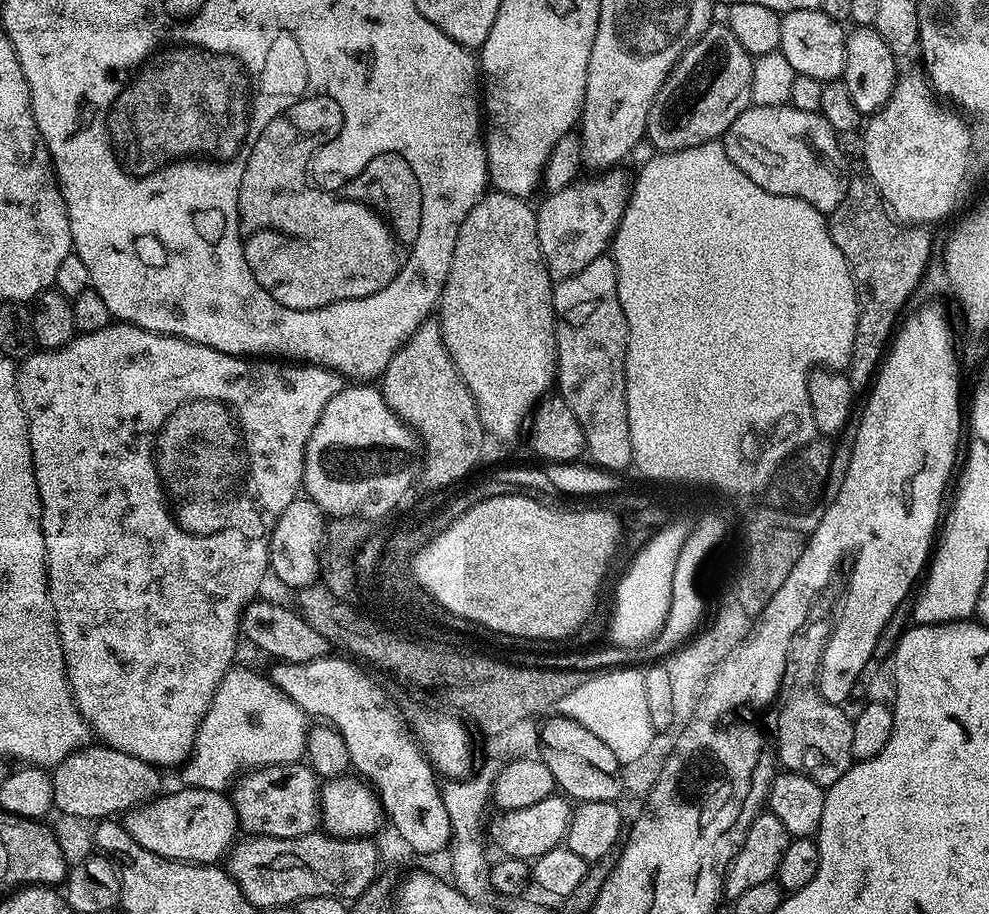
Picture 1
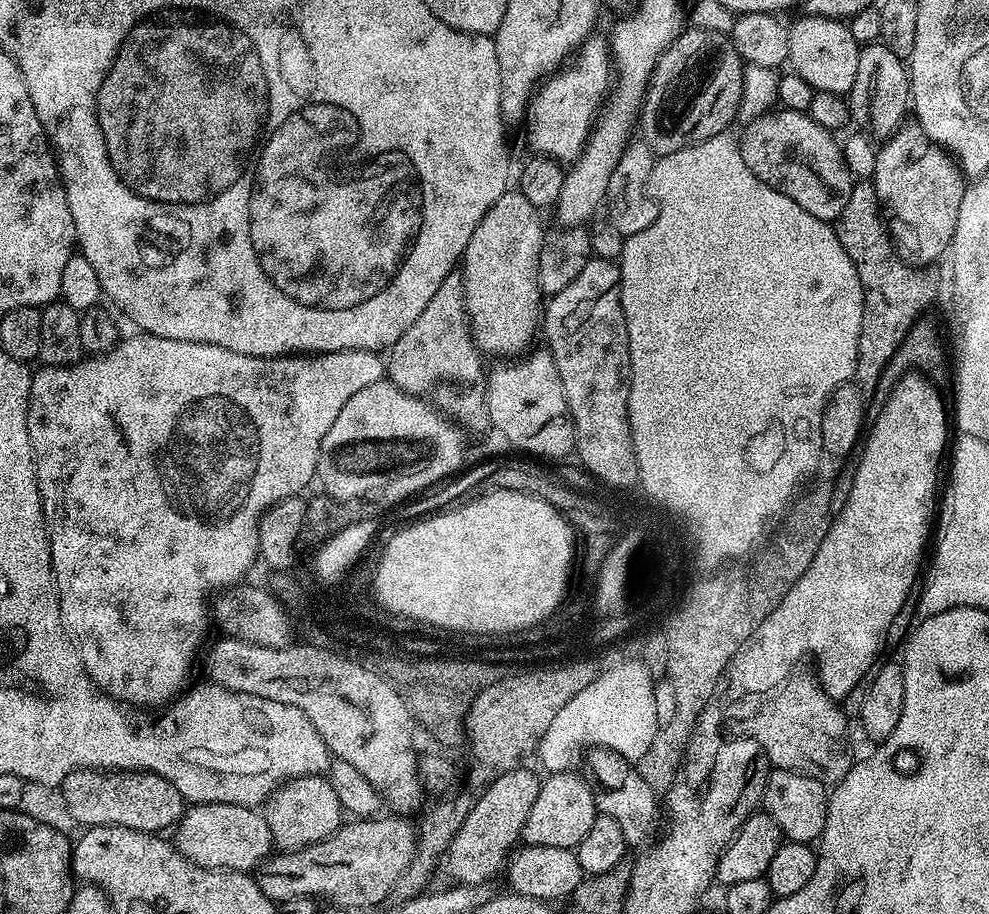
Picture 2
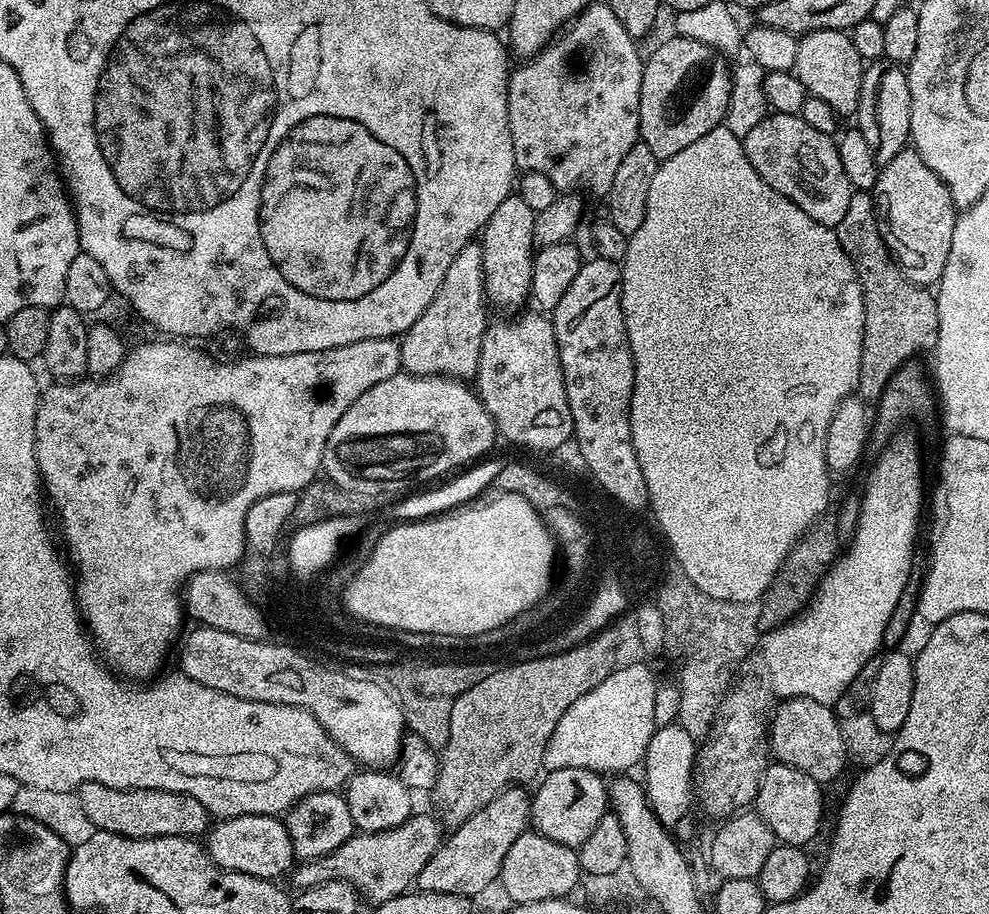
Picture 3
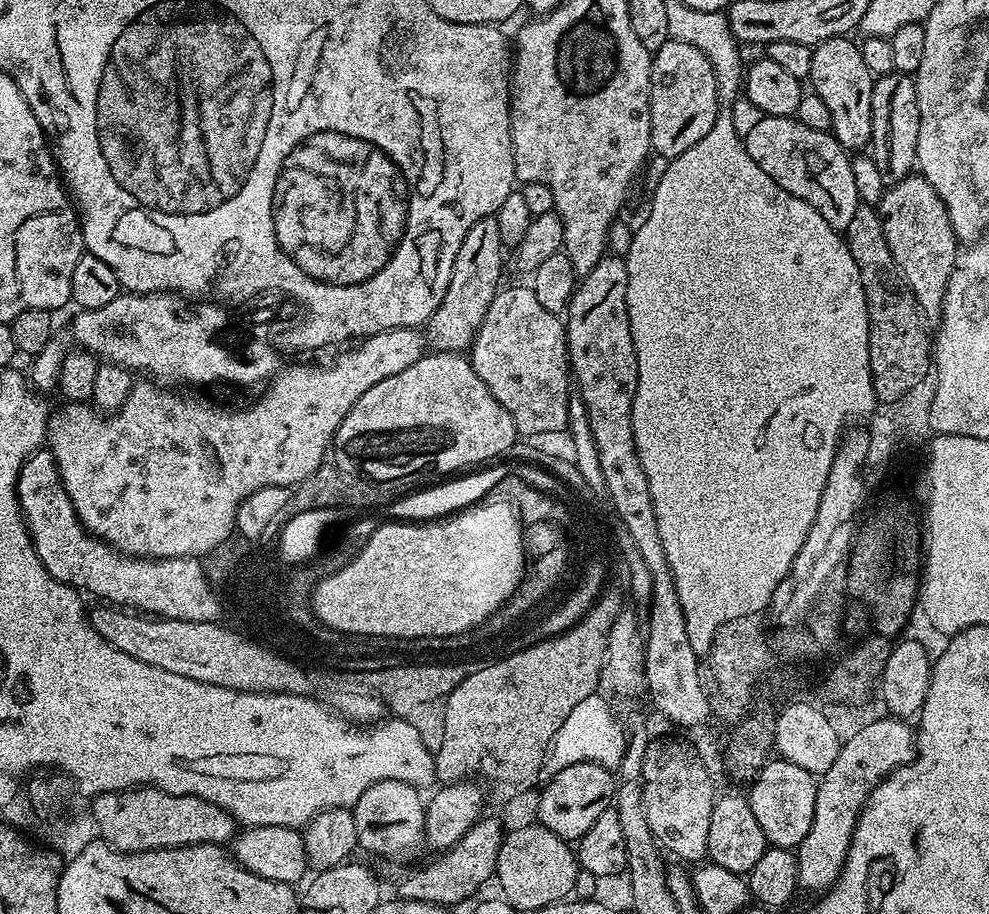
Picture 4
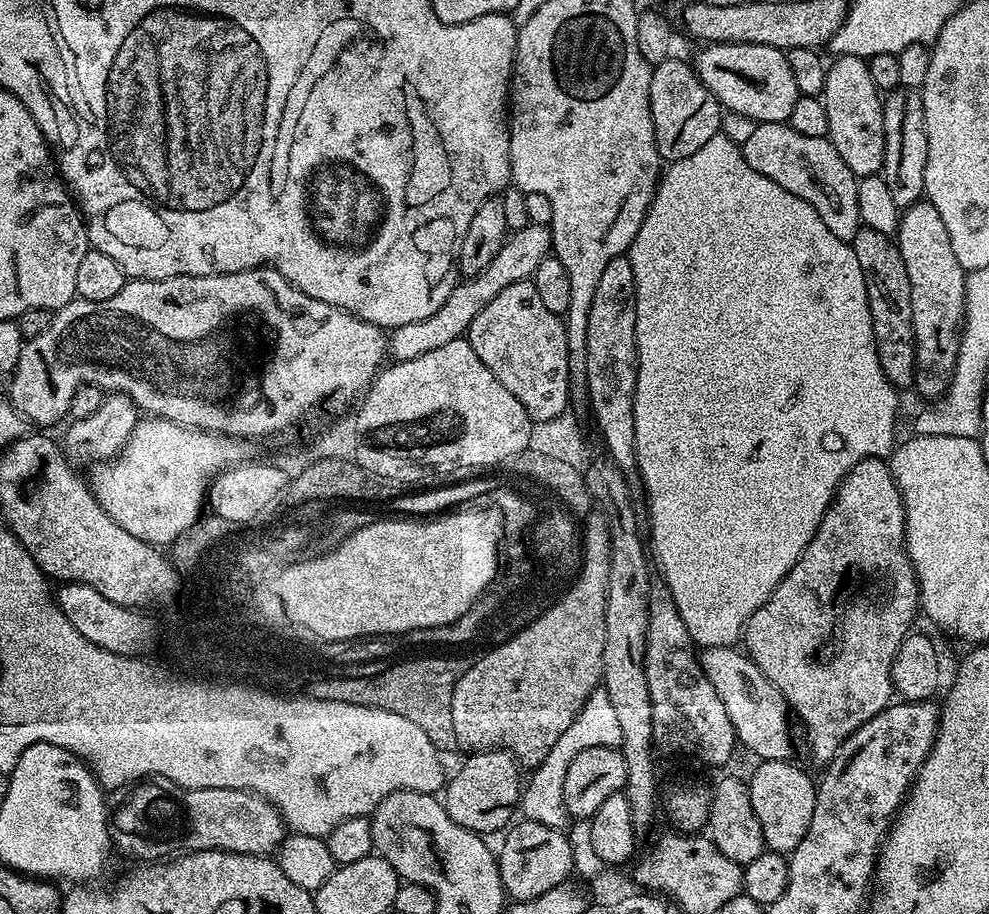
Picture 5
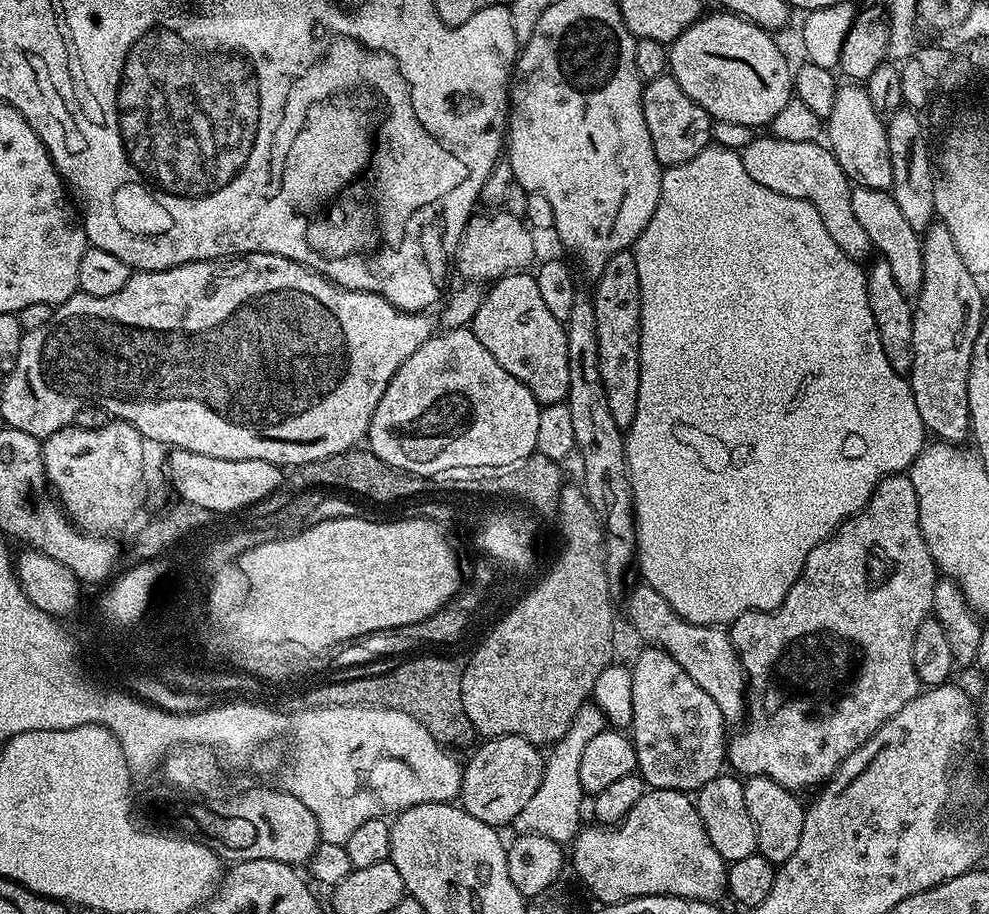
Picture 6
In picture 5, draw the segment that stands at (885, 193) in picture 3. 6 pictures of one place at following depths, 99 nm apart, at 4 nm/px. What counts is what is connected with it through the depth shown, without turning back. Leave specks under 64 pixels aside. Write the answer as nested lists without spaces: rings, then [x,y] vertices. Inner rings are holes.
[[[917,202],[911,204],[909,208],[903,209],[899,213],[899,224],[894,233],[896,248],[902,254],[902,262],[906,266],[906,274],[910,278],[910,302],[912,303],[912,329],[914,330],[914,342],[916,343],[916,378],[914,388],[917,388],[924,396],[932,396],[931,398],[939,398],[943,396],[946,389],[952,381],[952,371],[958,362],[958,350],[960,349],[960,334],[964,323],[964,299],[966,298],[966,275],[962,266],[958,266],[958,258],[954,258],[954,249],[950,247],[950,234],[946,234],[946,222],[942,222],[938,210],[934,210],[934,206],[927,202]]]

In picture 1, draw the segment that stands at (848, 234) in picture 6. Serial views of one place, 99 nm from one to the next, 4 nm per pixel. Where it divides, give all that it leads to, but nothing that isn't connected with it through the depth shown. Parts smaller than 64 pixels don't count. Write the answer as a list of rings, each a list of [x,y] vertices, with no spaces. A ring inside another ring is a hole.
[[[787,103],[782,106],[758,106],[752,104],[745,112],[738,114],[734,122],[724,131],[722,143],[730,162],[754,182],[754,186],[762,186],[762,190],[770,190],[770,194],[798,198],[822,213],[830,214],[846,198],[846,190],[850,173],[848,160],[840,149],[838,134],[824,121],[819,112],[794,110]]]

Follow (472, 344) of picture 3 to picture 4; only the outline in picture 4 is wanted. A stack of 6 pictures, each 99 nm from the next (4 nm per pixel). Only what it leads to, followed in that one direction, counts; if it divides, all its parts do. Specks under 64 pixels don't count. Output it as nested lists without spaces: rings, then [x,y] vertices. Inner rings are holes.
[[[495,216],[482,218],[466,230],[466,238],[462,238],[462,246],[458,246],[458,258],[454,258],[450,286],[446,286],[446,294],[438,310],[434,310],[426,325],[426,344],[432,352],[463,353],[471,349],[472,341],[482,326],[482,318],[486,318],[486,310],[501,287],[504,252],[506,246],[500,241]]]

